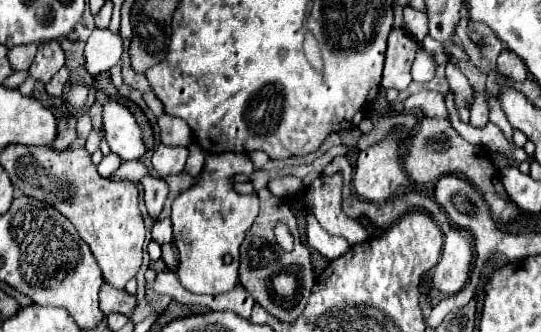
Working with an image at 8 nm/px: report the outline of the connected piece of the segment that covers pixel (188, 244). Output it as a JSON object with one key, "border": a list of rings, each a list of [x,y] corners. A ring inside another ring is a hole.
{"border":[[[209,154],[197,184],[179,194],[173,202],[173,238],[181,252],[179,280],[195,294],[221,294],[233,290],[239,282],[239,246],[259,214],[259,200],[243,198],[233,190],[231,178],[235,174],[253,174],[253,164],[247,154]],[[225,254],[231,254],[231,264],[223,262]]]}

